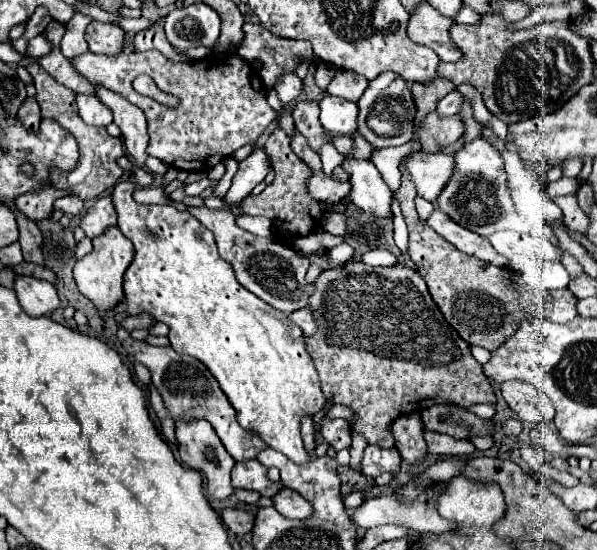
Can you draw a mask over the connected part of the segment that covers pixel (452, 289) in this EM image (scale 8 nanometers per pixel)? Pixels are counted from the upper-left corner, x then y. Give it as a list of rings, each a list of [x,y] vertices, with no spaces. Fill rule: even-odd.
[[[401,162],[401,172],[403,172],[403,182],[399,188],[399,202],[409,230],[407,254],[415,262],[417,272],[427,282],[431,298],[439,304],[439,310],[443,312],[445,320],[463,336],[463,340],[467,340],[471,346],[481,346],[493,352],[509,336],[513,336],[517,326],[527,318],[549,318],[551,322],[567,324],[577,316],[577,298],[567,288],[543,290],[537,294],[521,294],[515,288],[511,288],[507,270],[485,264],[473,256],[465,256],[449,242],[441,240],[441,236],[437,236],[427,224],[421,224],[417,220],[417,212],[413,204],[417,196],[415,184],[409,180],[403,162]],[[479,294],[487,298],[473,298]]]

